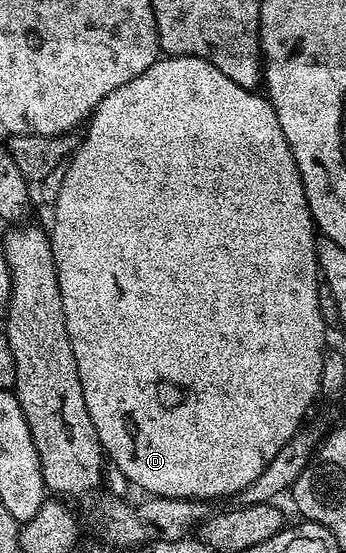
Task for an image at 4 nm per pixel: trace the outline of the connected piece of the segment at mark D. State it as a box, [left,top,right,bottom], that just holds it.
[51,55,327,502]

